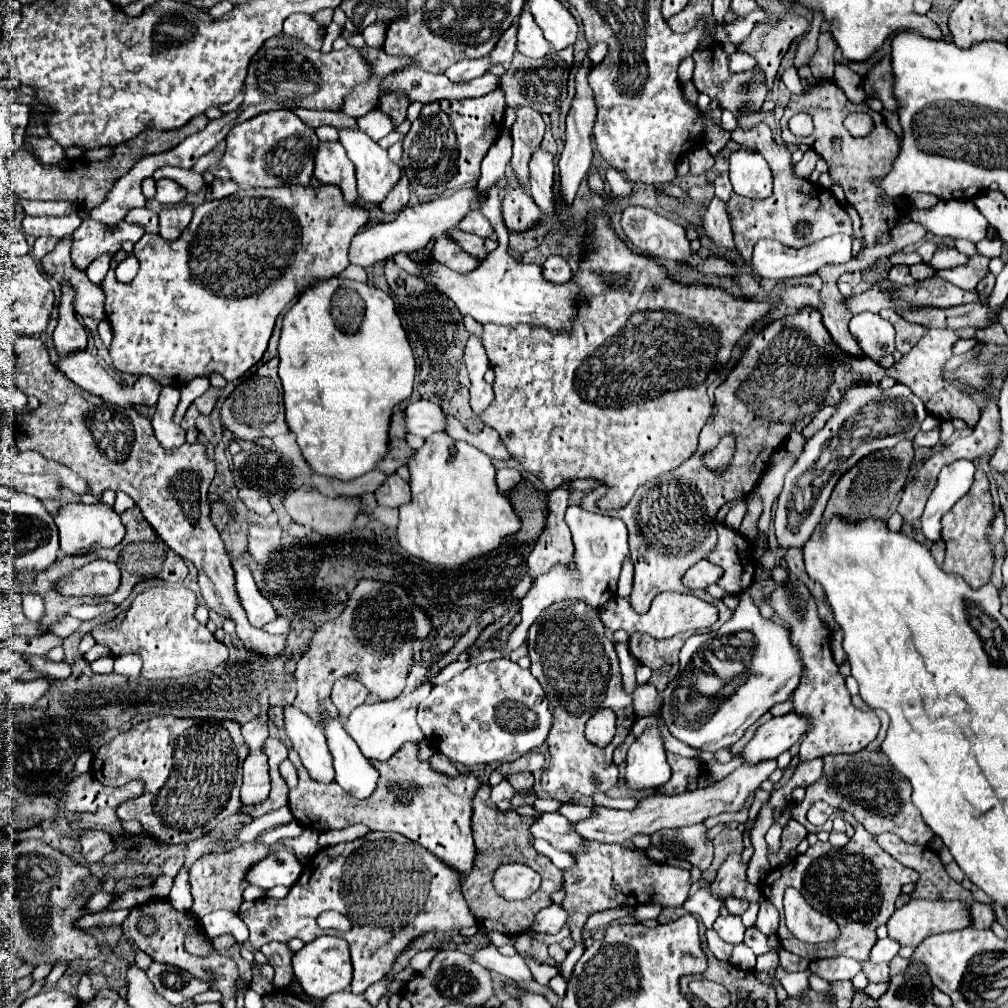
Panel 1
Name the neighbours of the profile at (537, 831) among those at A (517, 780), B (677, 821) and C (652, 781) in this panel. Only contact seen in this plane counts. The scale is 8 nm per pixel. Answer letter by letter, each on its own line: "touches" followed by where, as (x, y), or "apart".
A: apart
B: touches (578, 833)
C: apart

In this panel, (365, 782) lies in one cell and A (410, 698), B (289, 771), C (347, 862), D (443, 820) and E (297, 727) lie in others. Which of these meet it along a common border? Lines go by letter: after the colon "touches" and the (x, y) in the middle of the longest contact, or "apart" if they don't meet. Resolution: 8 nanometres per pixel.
A: touches (354, 741)
B: apart
C: apart
D: touches (373, 790)
E: touches (327, 748)

